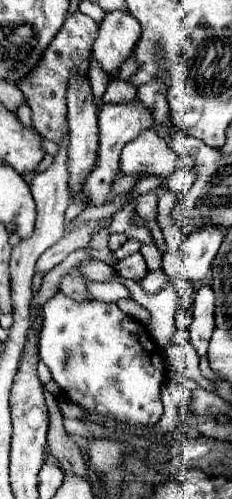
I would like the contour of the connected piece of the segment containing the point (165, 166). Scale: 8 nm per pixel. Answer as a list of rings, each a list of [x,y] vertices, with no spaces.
[[[153,128],[125,144],[119,160],[123,174],[173,174],[177,166],[177,154],[169,148]]]

